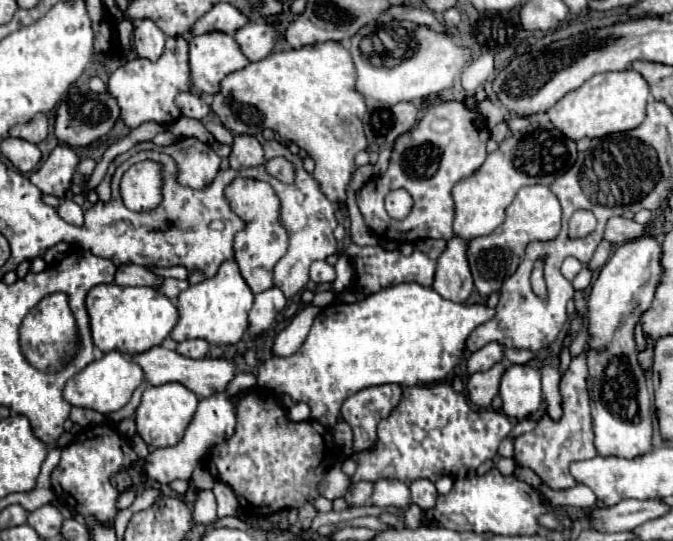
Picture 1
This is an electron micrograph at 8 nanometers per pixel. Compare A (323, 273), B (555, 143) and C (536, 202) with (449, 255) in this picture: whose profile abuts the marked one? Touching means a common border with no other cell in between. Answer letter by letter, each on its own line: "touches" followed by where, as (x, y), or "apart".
A: apart
B: touches (461, 238)
C: touches (468, 266)

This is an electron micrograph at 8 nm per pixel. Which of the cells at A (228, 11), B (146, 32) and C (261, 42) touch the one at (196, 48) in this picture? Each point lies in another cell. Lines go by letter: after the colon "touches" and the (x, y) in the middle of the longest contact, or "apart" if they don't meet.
A: touches (214, 30)
B: apart
C: touches (240, 49)

